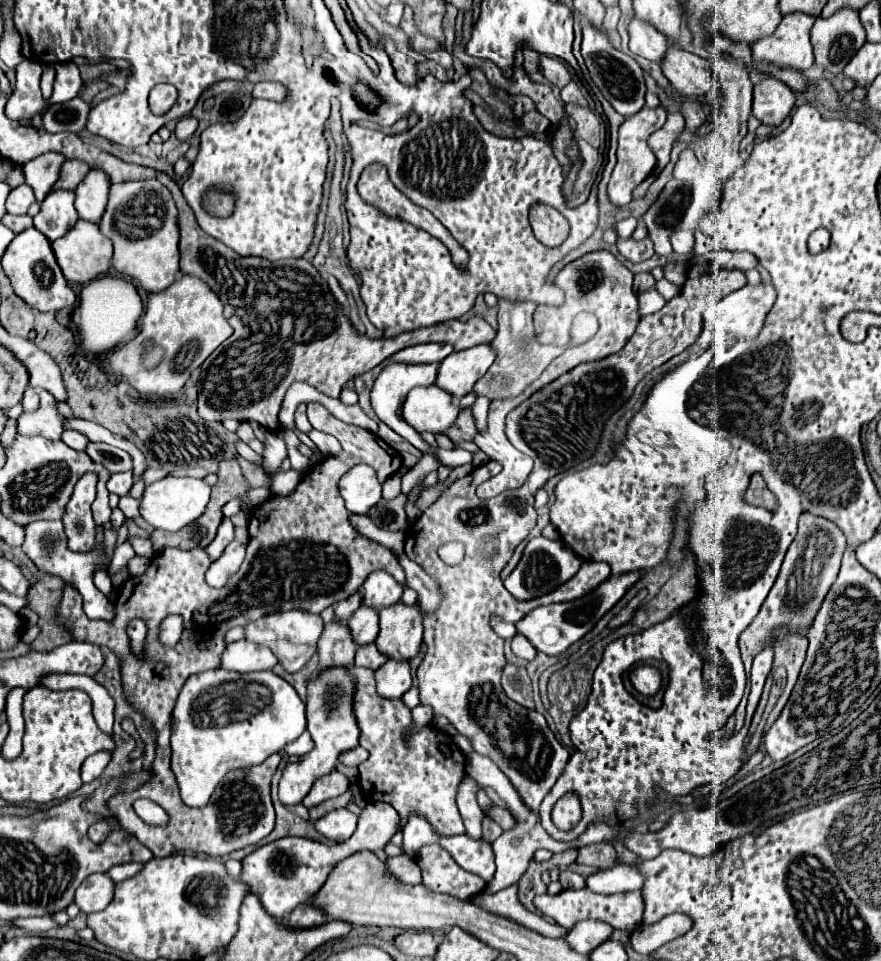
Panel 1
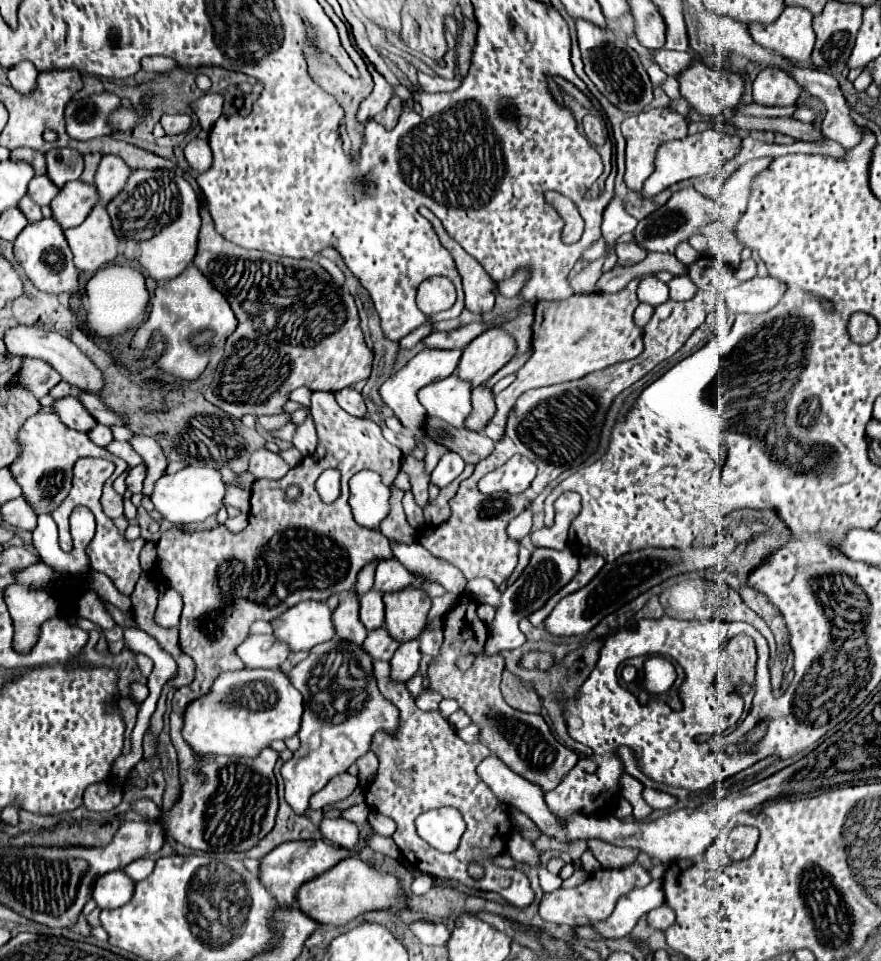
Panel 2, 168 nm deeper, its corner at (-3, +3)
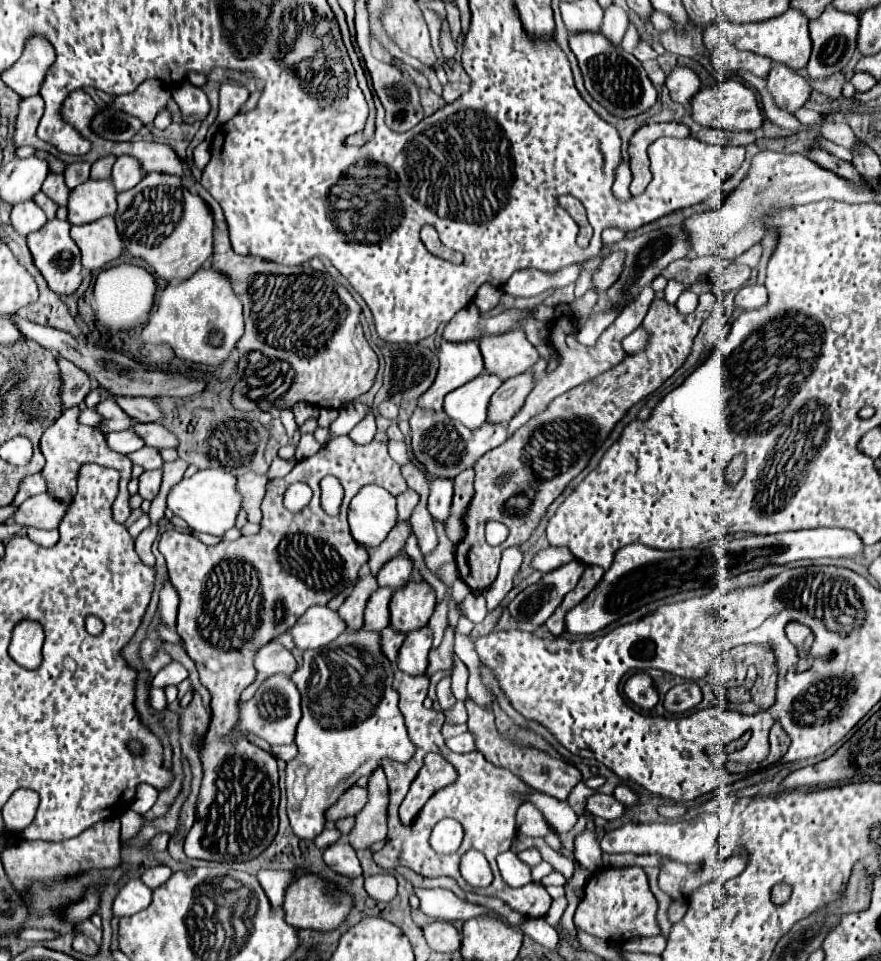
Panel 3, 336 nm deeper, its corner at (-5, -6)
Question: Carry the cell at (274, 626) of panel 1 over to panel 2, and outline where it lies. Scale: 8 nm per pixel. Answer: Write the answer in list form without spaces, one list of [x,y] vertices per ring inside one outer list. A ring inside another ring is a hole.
[[[304,601],[282,613],[272,621],[274,627],[274,637],[278,641],[284,641],[290,645],[292,651],[310,651],[312,645],[324,643],[334,637],[334,625],[332,625],[332,611],[324,601]]]

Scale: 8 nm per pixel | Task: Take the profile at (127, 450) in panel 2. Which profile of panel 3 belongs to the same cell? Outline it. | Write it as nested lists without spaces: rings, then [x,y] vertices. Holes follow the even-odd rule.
[[[144,446],[142,450],[132,452],[128,458],[132,460],[132,464],[142,466],[144,470],[156,470],[156,468],[160,468],[162,462],[164,462],[164,460],[160,458],[158,450],[156,450],[156,448],[148,448],[148,446]]]

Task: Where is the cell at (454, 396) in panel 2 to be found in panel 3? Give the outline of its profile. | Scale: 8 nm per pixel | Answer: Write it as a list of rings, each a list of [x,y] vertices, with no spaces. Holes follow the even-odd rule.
[[[480,374],[464,386],[452,390],[444,398],[444,412],[462,422],[466,428],[476,428],[486,420],[486,406],[490,396],[500,388],[500,380],[490,374]]]

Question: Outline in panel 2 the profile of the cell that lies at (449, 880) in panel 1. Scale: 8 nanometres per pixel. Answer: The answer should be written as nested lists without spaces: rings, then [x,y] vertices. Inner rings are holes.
[[[374,661],[374,675],[382,695],[390,699],[400,711],[400,729],[398,737],[394,739],[386,733],[374,735],[372,751],[380,759],[380,767],[376,779],[366,789],[366,803],[378,813],[388,815],[398,823],[398,829],[392,837],[400,847],[402,855],[416,869],[436,877],[454,877],[460,883],[474,889],[496,891],[512,905],[528,907],[536,897],[528,877],[518,869],[504,869],[488,863],[488,857],[496,857],[506,851],[512,831],[512,821],[506,805],[500,803],[496,795],[490,791],[490,787],[476,775],[476,765],[484,761],[484,757],[490,757],[492,751],[480,741],[464,743],[450,727],[450,723],[440,715],[440,711],[420,711],[406,685],[392,681],[388,661]],[[444,805],[456,807],[466,821],[466,833],[460,841],[460,847],[454,853],[440,853],[438,849],[430,847],[426,841],[418,837],[414,825],[420,813]],[[470,861],[482,863],[482,867],[486,869],[484,879],[476,881],[468,875],[466,869]]]

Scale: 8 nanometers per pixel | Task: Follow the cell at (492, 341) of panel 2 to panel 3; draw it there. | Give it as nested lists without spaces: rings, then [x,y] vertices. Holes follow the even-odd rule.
[[[524,330],[480,338],[480,352],[484,358],[484,372],[498,376],[502,382],[526,372],[538,362],[538,352],[528,342]]]

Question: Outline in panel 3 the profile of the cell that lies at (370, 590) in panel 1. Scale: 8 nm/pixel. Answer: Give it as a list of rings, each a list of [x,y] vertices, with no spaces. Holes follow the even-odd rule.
[[[398,554],[382,566],[376,580],[378,580],[378,586],[388,586],[392,590],[400,590],[410,580],[410,572],[412,572],[412,562],[406,556]]]

